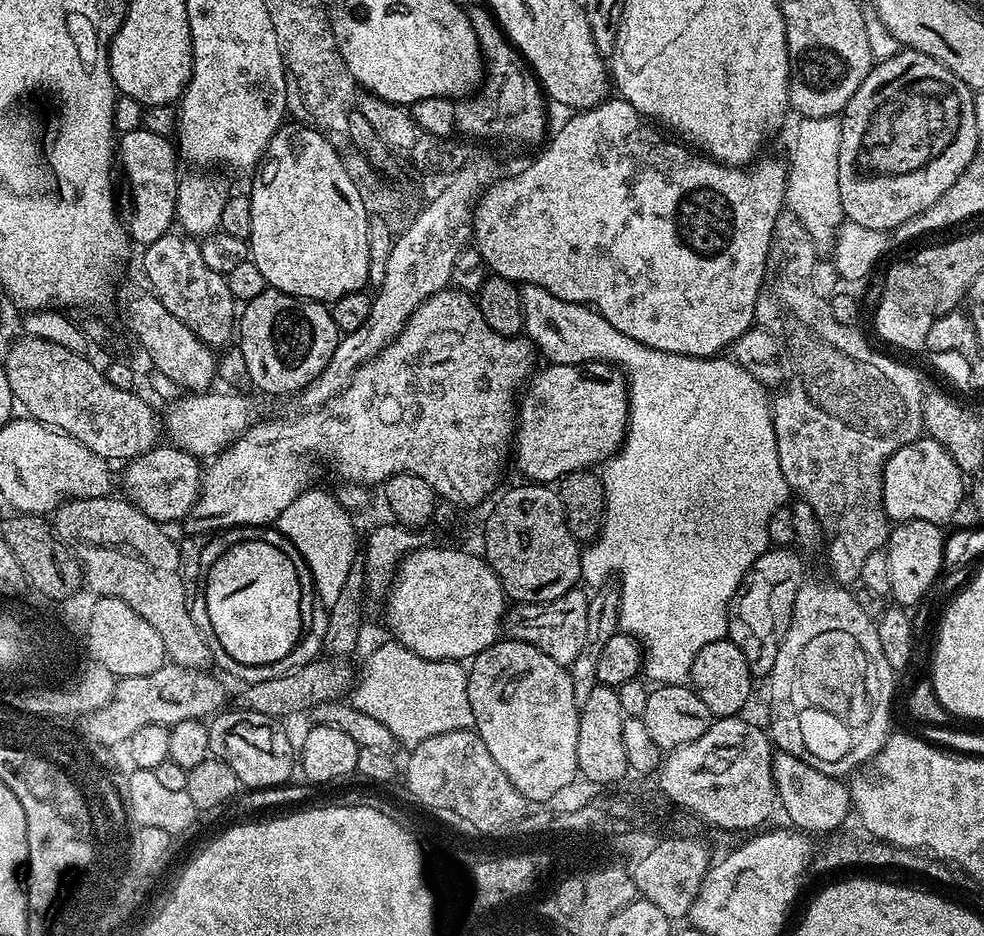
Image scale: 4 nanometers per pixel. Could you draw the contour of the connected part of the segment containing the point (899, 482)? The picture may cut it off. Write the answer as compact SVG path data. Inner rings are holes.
M921 438L902 446L884 464L882 502L889 521L925 520L947 525L947 520L966 500L965 473L954 462L954 458L938 441Z

